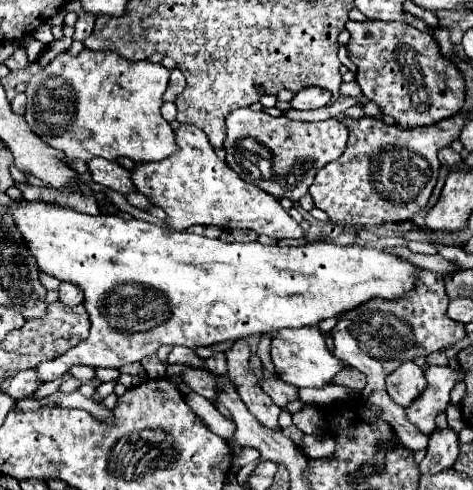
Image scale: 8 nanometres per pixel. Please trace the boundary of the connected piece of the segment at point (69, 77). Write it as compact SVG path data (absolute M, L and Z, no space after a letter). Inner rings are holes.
M83 48L77 56L65 52L29 78L25 88L27 94L25 120L31 126L31 130L39 138L43 138L43 142L53 146L55 150L65 152L71 158L81 158L85 162L95 156L101 156L105 160L117 160L121 156L127 156L135 162L163 160L177 152L173 130L159 112L167 80L169 70L165 66L153 64L149 60L129 62L121 54L115 54L113 50L93 52Z

